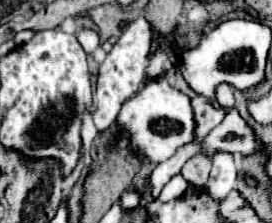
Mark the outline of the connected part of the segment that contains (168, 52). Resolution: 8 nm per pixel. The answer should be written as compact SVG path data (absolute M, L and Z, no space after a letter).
M136 18L130 22L128 30L118 38L118 42L108 52L106 60L100 64L94 96L94 124L98 132L104 132L114 124L122 104L140 90L146 78L162 76L166 70L174 66L176 58L172 52L172 44L164 44L164 52L156 52L156 56L150 56L150 40L152 40L150 24L144 18Z

